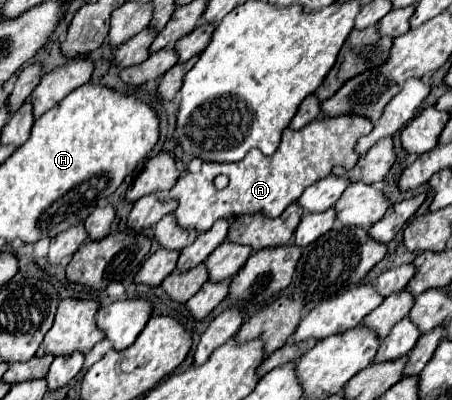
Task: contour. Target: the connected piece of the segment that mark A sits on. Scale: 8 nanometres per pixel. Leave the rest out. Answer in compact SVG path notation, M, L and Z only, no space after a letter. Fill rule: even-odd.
M338 115L338 119L320 117L300 131L288 127L282 133L282 143L274 155L266 157L258 151L250 151L242 163L204 163L198 173L180 175L166 199L178 199L176 219L180 227L194 227L198 233L208 231L218 219L230 219L246 213L262 211L268 217L278 217L288 205L298 201L298 195L302 195L308 185L330 175L336 165L352 169L360 159L354 151L356 141L358 137L370 133L372 127L374 123L370 123L370 119L362 119L362 115ZM216 175L228 175L228 187L216 189Z

